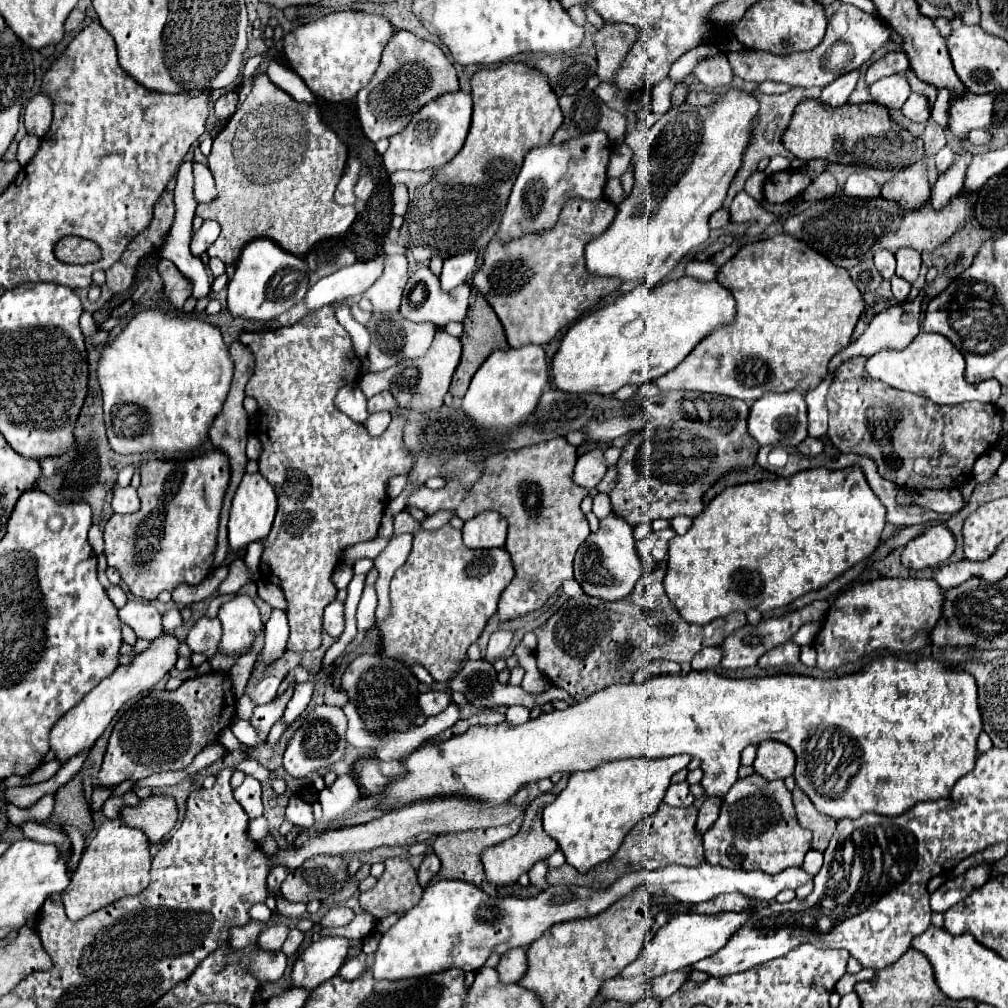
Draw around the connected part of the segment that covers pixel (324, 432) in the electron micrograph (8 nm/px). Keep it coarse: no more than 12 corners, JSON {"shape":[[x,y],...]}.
{"shape":[[334,307],[242,333],[260,473],[278,495],[262,581],[290,651],[320,647],[342,553],[412,471],[334,397],[362,375]]}

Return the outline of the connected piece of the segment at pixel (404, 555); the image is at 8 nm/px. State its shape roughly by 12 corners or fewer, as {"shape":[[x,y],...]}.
{"shape":[[396,535],[374,559],[380,623],[388,607],[388,585],[412,551],[412,535]]}

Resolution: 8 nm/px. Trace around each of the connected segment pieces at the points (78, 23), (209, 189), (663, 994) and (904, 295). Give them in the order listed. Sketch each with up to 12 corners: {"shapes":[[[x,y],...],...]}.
{"shapes":[[[74,9],[64,27],[76,31],[84,25],[84,13]],[[194,163],[194,199],[216,199],[214,177],[206,165]],[[694,969],[650,977],[656,999],[668,999],[688,981]],[[892,277],[892,293],[904,303],[908,299],[910,287],[900,277]]]}

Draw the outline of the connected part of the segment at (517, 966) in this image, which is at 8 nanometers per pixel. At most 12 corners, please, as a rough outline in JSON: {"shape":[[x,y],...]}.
{"shape":[[522,947],[506,951],[496,971],[502,983],[518,983],[528,971]]}

